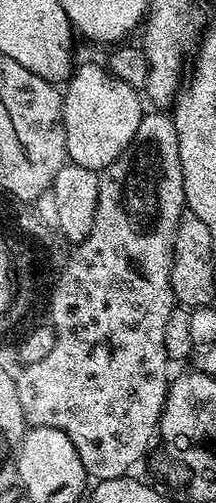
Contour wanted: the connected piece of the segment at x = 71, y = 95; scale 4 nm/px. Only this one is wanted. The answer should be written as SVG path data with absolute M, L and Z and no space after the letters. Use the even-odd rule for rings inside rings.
M93 62L78 65L63 90L63 128L68 161L98 172L106 170L131 144L143 117L141 102L142 95L135 87L116 78L104 65L96 66Z

